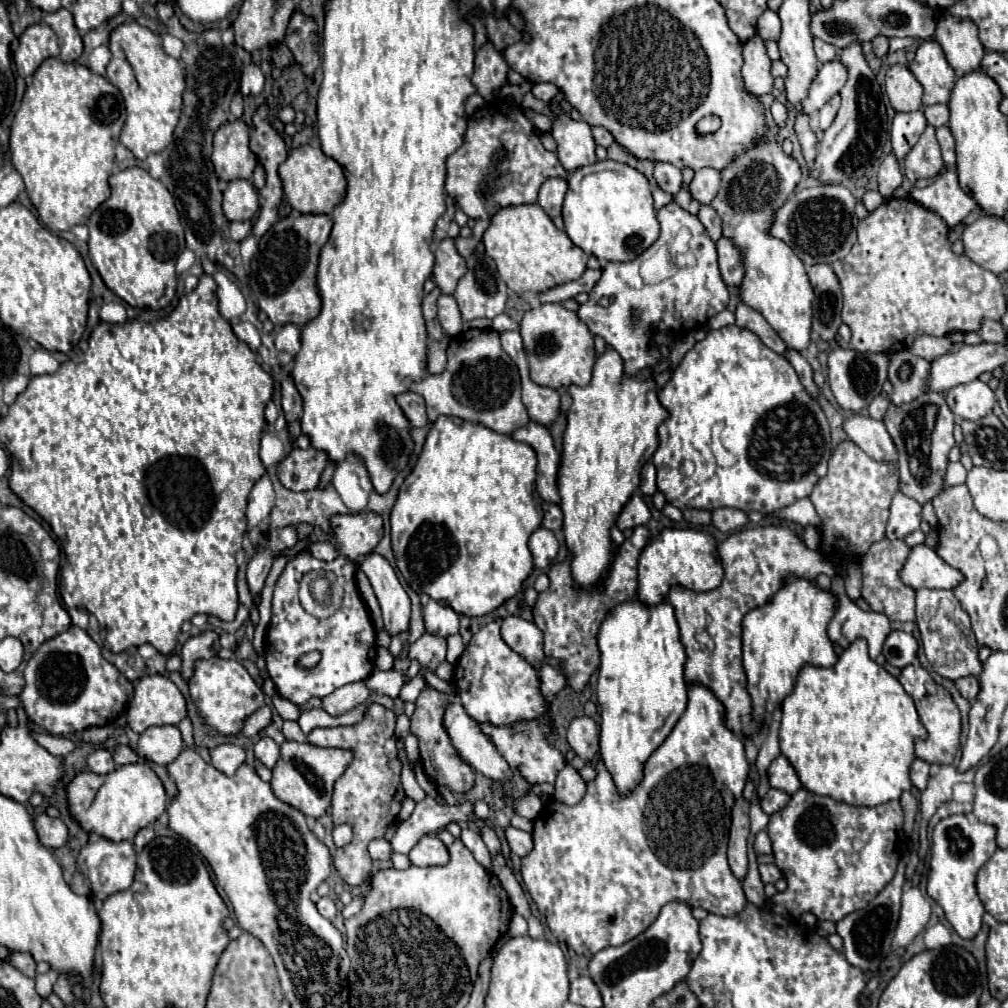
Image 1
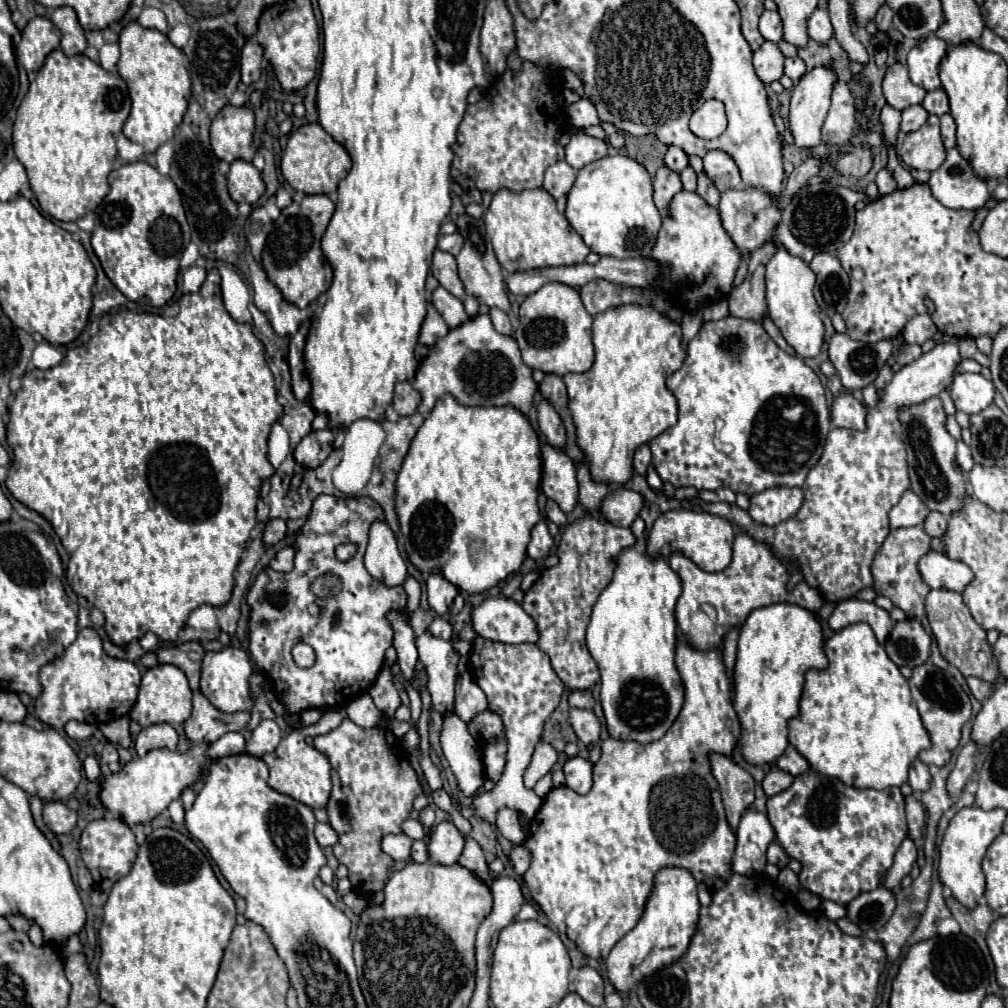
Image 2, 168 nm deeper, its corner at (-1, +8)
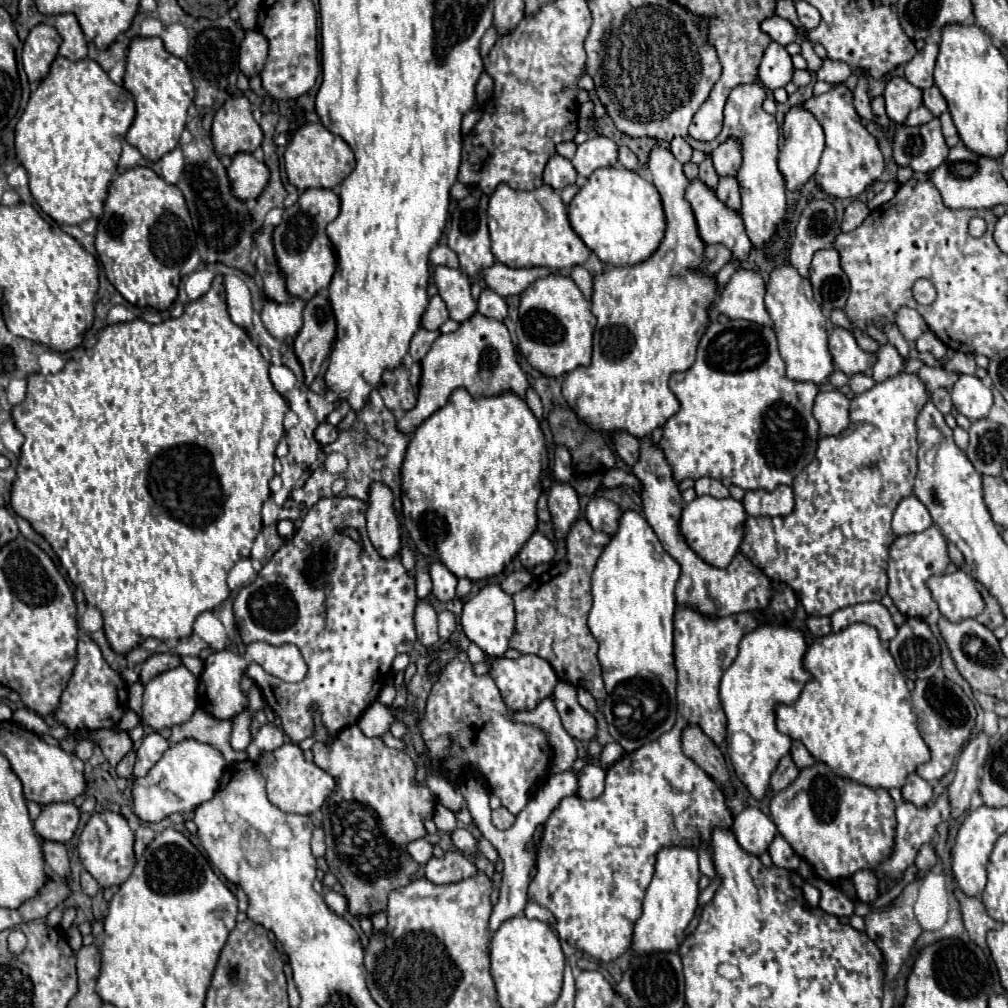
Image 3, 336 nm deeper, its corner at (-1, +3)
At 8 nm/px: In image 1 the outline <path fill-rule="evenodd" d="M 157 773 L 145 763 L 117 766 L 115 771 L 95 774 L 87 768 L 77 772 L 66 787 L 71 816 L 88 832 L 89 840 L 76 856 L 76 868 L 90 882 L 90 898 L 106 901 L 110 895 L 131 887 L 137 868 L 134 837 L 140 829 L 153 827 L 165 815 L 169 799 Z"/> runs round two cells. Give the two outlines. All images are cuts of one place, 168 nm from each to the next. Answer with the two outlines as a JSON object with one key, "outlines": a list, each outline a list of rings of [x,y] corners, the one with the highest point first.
{"outlines":[[[[145,763],[117,766],[115,771],[95,774],[87,768],[77,772],[66,787],[71,816],[89,835],[114,840],[134,842],[140,829],[153,827],[159,817],[165,815],[169,799],[157,773]]],[[[89,835],[87,844],[80,848],[76,856],[76,868],[90,882],[90,898],[104,902],[110,895],[131,887],[137,868],[136,861],[134,842],[127,840],[115,842],[106,837]]]]}

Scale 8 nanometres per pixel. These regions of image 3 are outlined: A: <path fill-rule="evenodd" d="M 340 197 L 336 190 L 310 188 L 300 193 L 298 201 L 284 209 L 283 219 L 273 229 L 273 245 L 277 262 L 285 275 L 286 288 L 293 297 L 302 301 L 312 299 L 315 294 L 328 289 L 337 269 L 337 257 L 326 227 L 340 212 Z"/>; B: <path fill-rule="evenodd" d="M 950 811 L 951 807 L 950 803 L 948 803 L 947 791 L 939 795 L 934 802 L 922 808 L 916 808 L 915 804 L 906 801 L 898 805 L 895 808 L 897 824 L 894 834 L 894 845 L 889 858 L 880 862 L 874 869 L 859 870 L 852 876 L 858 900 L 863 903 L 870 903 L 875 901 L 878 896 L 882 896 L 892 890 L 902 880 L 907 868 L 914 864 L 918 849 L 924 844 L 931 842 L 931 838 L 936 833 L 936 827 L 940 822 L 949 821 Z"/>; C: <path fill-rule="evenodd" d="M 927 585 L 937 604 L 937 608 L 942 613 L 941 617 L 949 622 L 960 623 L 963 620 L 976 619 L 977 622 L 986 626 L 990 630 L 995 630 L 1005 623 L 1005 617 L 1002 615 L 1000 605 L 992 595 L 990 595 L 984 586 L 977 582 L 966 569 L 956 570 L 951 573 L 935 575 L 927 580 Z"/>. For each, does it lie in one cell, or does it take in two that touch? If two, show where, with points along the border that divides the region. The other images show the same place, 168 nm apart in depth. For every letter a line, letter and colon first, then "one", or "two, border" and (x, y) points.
A: one
B: two, border (870, 872), (878, 880), (877, 893), (879, 895)
C: two, border (977, 582), (976, 587), (982, 597), (984, 607), (976, 618)

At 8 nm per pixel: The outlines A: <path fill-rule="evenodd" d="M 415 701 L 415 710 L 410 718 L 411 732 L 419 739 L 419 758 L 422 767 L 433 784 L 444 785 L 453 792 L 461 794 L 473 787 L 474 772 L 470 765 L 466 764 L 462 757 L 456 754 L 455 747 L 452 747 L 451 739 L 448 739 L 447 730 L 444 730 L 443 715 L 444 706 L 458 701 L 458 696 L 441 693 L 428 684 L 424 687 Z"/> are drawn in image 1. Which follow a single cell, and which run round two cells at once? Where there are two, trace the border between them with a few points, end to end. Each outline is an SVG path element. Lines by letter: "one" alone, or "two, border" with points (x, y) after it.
A: one

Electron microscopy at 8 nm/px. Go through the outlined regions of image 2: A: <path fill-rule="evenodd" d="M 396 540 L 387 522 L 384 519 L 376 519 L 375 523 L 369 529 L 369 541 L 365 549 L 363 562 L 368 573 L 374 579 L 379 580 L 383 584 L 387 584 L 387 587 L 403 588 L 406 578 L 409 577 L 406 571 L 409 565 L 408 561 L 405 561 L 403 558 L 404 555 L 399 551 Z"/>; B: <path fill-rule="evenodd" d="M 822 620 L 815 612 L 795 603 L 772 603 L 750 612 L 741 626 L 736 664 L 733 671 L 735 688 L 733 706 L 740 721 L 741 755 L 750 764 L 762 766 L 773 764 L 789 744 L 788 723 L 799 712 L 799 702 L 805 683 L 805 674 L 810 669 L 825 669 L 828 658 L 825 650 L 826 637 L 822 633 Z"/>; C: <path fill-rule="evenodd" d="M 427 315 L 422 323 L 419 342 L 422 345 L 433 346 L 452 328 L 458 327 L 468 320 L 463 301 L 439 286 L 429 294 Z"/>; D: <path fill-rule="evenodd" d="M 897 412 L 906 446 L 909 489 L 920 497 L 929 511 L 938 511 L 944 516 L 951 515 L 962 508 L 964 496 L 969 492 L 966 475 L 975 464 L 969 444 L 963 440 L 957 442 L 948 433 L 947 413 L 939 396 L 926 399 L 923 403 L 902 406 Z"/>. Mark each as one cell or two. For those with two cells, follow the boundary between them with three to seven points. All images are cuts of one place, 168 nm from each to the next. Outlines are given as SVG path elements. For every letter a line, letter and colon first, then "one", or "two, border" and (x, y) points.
A: one
B: one
C: two, border (430, 299), (439, 314), (450, 329)
D: two, border (957, 442), (954, 453), (955, 462), (965, 475)

